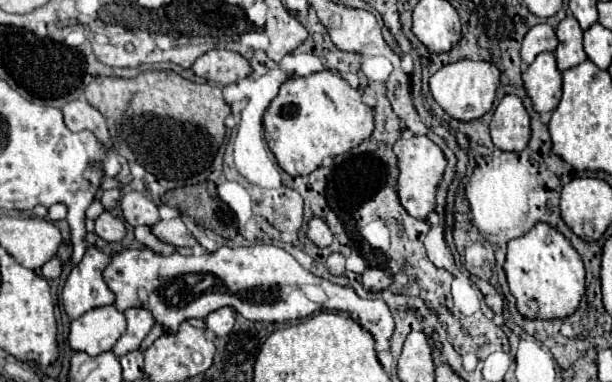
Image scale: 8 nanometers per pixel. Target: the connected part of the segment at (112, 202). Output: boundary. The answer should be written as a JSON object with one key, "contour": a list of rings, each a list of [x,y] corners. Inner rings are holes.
{"contour":[[[111,189],[111,191],[105,191],[103,197],[101,197],[101,205],[105,207],[105,211],[111,211],[119,205],[119,197],[121,197],[121,191],[119,189]]]}

